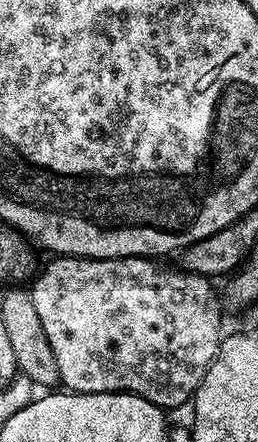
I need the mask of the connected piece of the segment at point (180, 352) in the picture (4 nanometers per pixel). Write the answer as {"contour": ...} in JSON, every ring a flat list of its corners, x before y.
{"contour":[[63,255,52,259,52,262,40,273,40,278,30,285,34,299,34,308,38,311,38,319,42,319,42,331,46,331,46,339,50,339,50,348,56,360,56,375,59,384,73,393,133,393,150,403,160,406,165,411,176,409,179,405,187,406,191,402,196,388,202,383,210,363,222,340,220,333,220,309,216,306,216,293,212,290,213,282,197,273,185,273,183,268,163,269,155,260,146,257,66,257]]}

